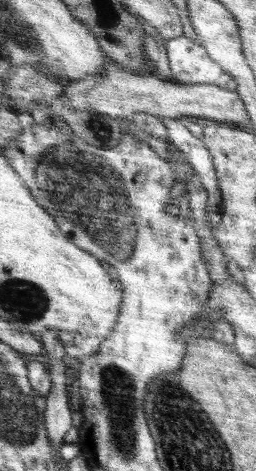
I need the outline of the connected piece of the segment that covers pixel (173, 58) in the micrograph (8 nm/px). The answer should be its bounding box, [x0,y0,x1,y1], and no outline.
[165,36,238,90]

